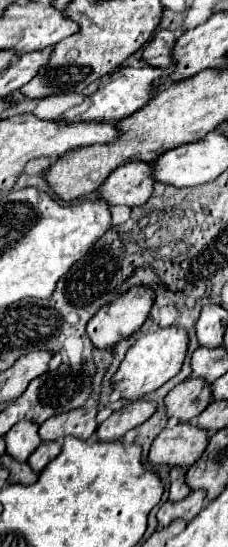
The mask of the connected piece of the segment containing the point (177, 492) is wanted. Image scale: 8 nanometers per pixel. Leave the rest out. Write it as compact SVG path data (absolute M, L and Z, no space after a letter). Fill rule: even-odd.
M174 468L170 474L170 494L168 500L170 502L178 502L184 500L190 494L190 488L184 484L184 470L182 468Z

